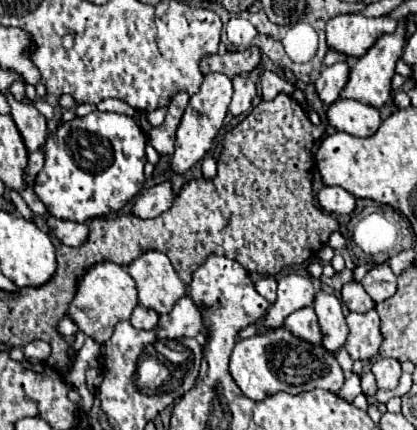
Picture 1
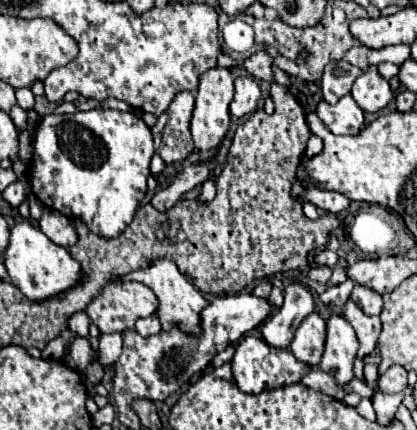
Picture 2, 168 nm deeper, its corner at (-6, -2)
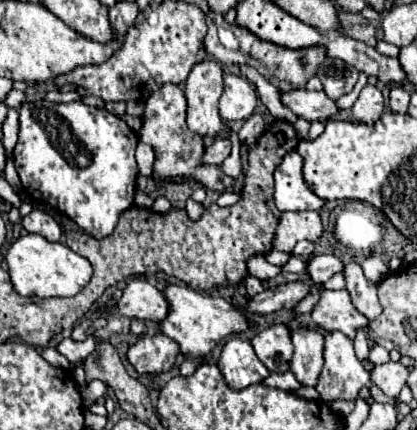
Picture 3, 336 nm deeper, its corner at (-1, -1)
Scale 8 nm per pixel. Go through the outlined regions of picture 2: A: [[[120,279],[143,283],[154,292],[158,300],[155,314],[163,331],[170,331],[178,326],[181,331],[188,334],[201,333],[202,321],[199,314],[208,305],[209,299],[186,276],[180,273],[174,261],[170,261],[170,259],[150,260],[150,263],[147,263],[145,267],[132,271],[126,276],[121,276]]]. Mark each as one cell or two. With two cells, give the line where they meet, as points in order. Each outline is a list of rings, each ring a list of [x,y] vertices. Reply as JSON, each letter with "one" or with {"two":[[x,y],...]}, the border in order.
{"A":"one"}

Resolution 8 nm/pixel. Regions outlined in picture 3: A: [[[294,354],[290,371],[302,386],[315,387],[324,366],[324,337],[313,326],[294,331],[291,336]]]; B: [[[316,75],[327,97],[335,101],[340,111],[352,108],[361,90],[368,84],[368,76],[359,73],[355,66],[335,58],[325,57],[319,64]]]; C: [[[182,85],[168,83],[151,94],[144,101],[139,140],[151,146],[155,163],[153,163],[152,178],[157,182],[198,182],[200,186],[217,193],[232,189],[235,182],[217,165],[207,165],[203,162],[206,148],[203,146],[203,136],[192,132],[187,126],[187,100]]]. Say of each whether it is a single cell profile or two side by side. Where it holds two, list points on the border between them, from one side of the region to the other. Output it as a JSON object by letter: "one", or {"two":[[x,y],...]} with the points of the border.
{"A":"one","B":{"two":[[360,73],[352,88],[335,101]]},"C":"one"}

